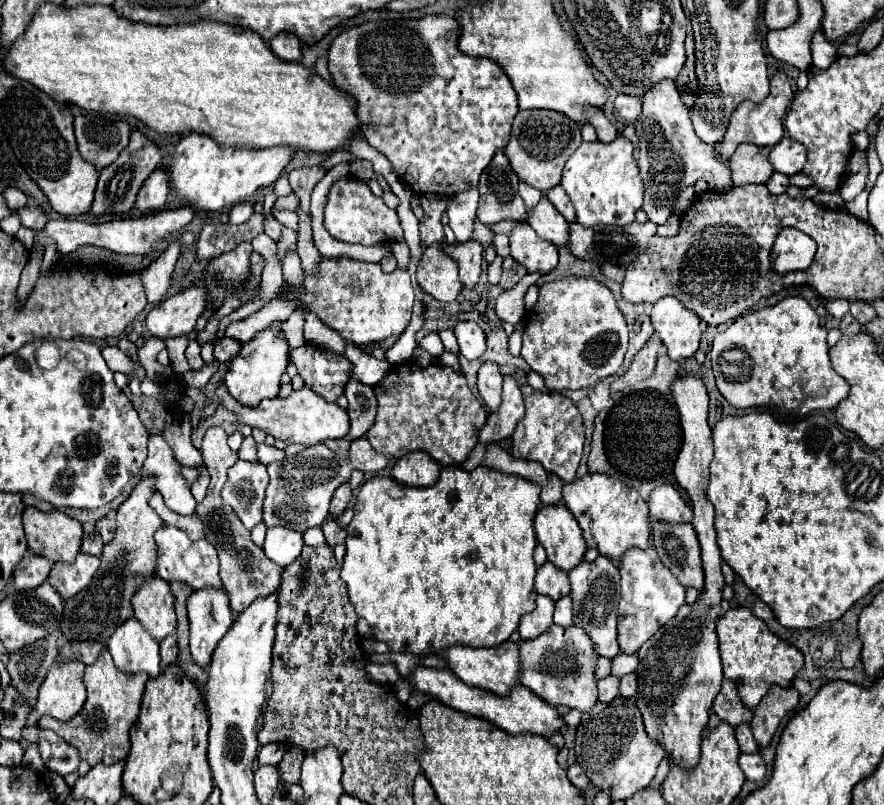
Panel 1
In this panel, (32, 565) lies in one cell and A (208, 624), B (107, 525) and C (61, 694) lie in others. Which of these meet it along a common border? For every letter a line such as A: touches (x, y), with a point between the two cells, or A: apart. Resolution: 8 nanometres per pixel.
A: apart
B: apart
C: apart

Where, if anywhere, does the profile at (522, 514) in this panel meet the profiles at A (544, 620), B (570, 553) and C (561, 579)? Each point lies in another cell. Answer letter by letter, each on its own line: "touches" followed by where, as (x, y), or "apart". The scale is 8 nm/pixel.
A: touches (528, 612)
B: touches (533, 525)
C: touches (534, 582)

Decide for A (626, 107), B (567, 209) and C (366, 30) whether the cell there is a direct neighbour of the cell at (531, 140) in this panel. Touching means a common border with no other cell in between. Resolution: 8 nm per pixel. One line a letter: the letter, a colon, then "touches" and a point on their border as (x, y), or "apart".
A: apart
B: touches (552, 188)
C: touches (510, 128)

